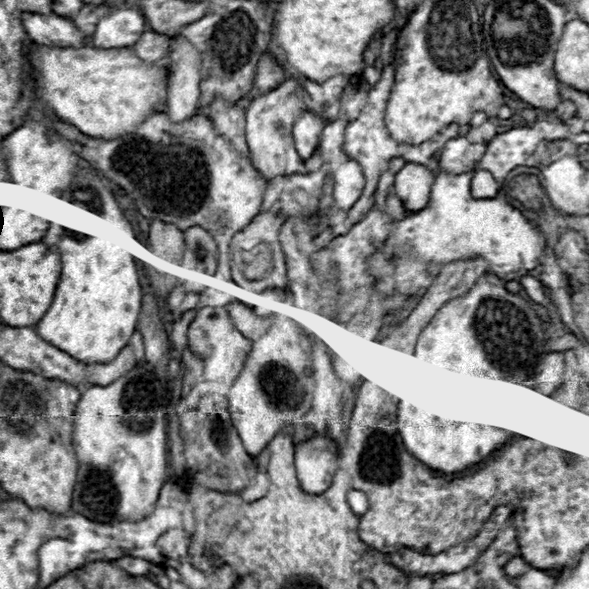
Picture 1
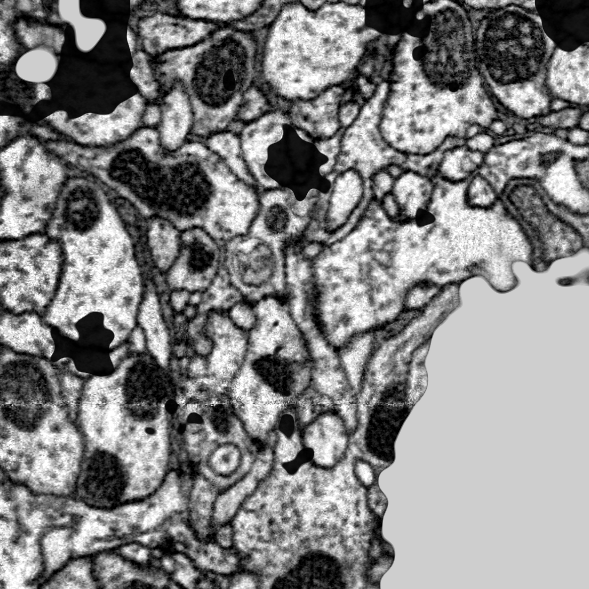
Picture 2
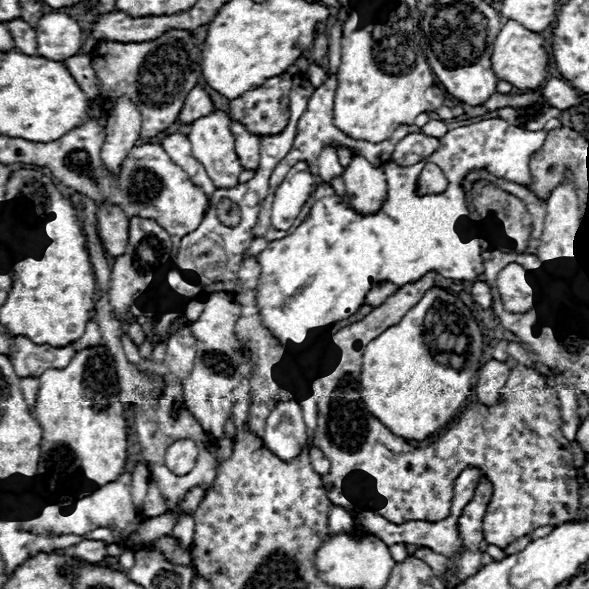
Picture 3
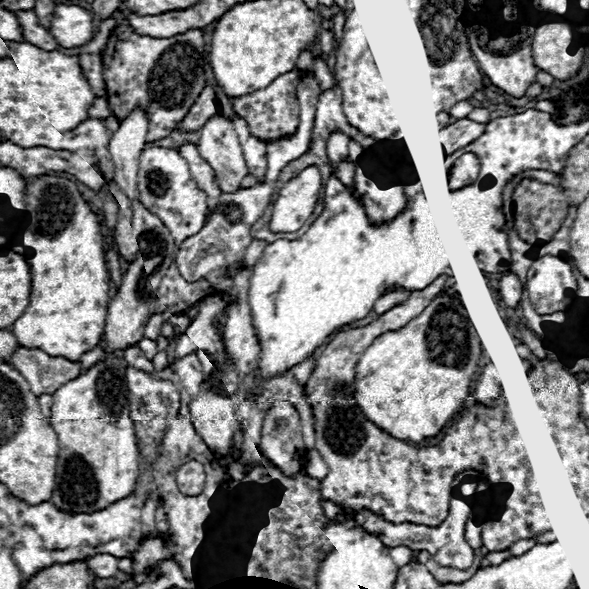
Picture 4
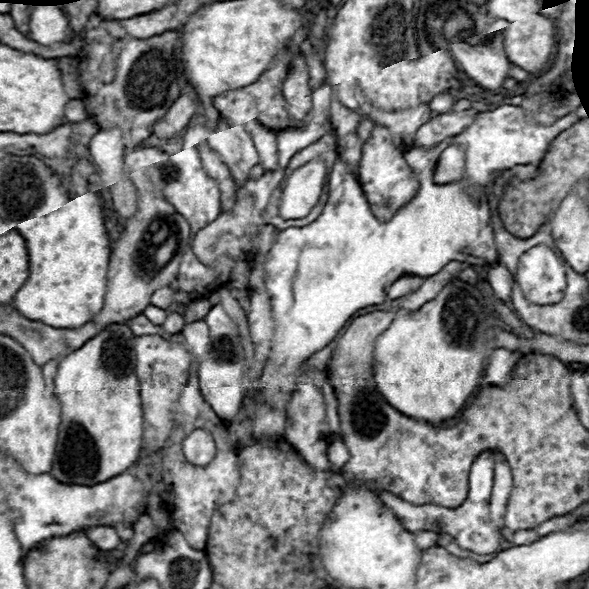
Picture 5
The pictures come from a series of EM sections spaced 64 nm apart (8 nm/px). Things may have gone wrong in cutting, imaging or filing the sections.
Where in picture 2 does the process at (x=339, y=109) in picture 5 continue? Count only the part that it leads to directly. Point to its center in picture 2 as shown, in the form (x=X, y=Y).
(x=383, y=183)

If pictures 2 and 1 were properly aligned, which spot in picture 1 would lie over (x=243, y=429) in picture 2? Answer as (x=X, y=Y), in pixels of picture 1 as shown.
(x=238, y=442)

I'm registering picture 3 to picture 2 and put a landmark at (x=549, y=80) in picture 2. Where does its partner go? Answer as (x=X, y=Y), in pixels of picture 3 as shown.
(x=497, y=68)

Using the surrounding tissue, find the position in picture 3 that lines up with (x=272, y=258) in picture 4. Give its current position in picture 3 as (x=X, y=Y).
(x=269, y=256)

